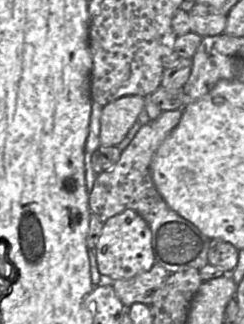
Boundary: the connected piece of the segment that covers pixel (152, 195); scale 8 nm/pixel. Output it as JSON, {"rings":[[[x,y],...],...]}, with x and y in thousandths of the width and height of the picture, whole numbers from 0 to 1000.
{"rings":[[[746,340],[672,343],[635,367],[582,386],[512,463],[496,469],[484,500],[447,525],[393,540],[373,596],[365,642],[377,657],[430,685],[447,673],[541,645],[611,694],[623,769],[643,815],[693,843],[770,827],[824,830],[852,815],[861,741],[783,685],[709,651],[643,590],[615,525],[615,503],[643,460],[730,386]]]}

